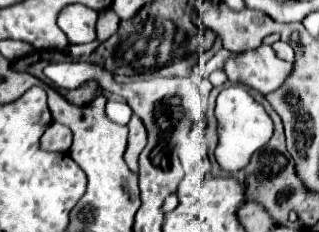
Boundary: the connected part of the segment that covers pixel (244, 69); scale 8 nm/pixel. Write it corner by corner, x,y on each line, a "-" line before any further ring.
262,44
256,50
246,50
230,58
226,62
226,74
230,82
250,86
260,94
268,94
290,78
292,64
280,60
270,46

